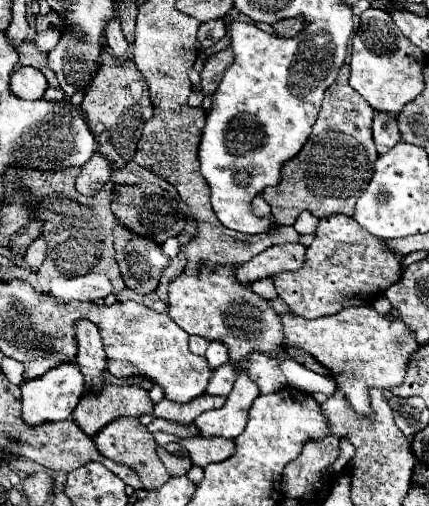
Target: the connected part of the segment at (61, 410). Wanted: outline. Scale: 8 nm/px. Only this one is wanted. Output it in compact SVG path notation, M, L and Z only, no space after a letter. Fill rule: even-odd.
M60 364L58 368L46 372L46 376L24 382L20 386L20 390L22 390L22 420L30 428L36 428L44 422L70 420L70 414L74 412L74 408L80 402L82 392L84 392L82 374L78 372L76 364Z

